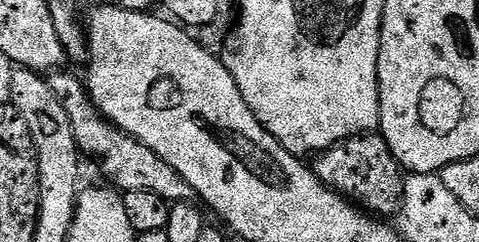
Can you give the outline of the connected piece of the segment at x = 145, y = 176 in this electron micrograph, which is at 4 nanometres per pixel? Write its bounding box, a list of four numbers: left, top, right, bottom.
[50,68,192,204]

